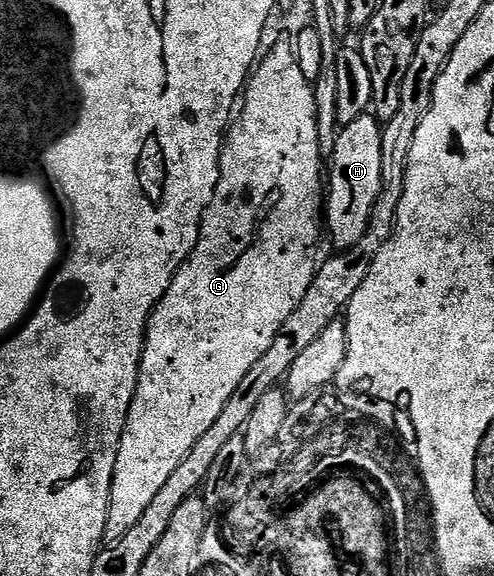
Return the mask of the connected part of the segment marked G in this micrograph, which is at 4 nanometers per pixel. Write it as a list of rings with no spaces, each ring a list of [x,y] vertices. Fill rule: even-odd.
[[[292,58],[273,59],[262,59],[254,67],[243,89],[239,111],[228,129],[221,149],[219,182],[215,186],[213,200],[201,219],[201,236],[195,242],[195,250],[191,250],[191,254],[185,260],[185,265],[175,274],[167,294],[163,294],[163,298],[149,315],[149,325],[145,327],[145,347],[141,349],[137,389],[133,395],[131,410],[127,414],[125,433],[119,442],[119,454],[115,458],[115,474],[111,482],[111,498],[105,527],[106,545],[119,543],[123,534],[127,534],[127,530],[131,530],[131,526],[135,526],[135,522],[143,518],[143,510],[151,506],[155,494],[159,494],[167,478],[171,478],[171,473],[178,468],[179,462],[183,462],[183,458],[191,454],[195,442],[199,442],[199,438],[203,438],[203,434],[207,434],[208,428],[215,423],[215,418],[223,414],[223,406],[227,406],[227,398],[235,394],[239,382],[243,382],[243,377],[247,375],[247,370],[251,370],[251,366],[255,366],[255,362],[259,362],[259,358],[263,358],[263,354],[271,350],[271,342],[275,342],[283,322],[287,322],[295,306],[303,302],[303,294],[307,294],[313,281],[315,271],[313,247],[317,244],[317,223],[319,226],[323,220],[323,170],[321,174],[321,132],[317,129],[317,100],[313,97],[314,85],[305,80],[303,73],[299,71],[299,62],[295,62]]]

